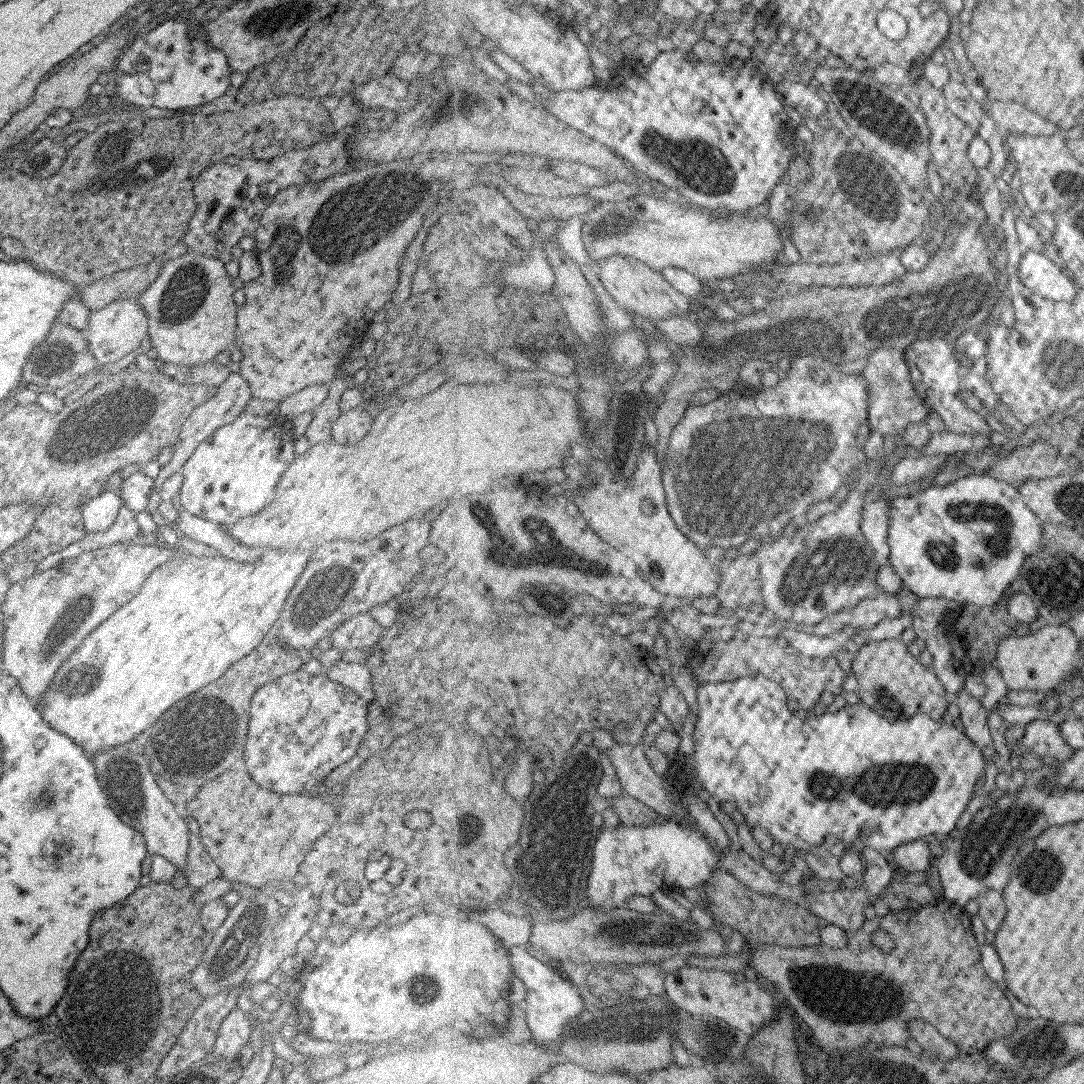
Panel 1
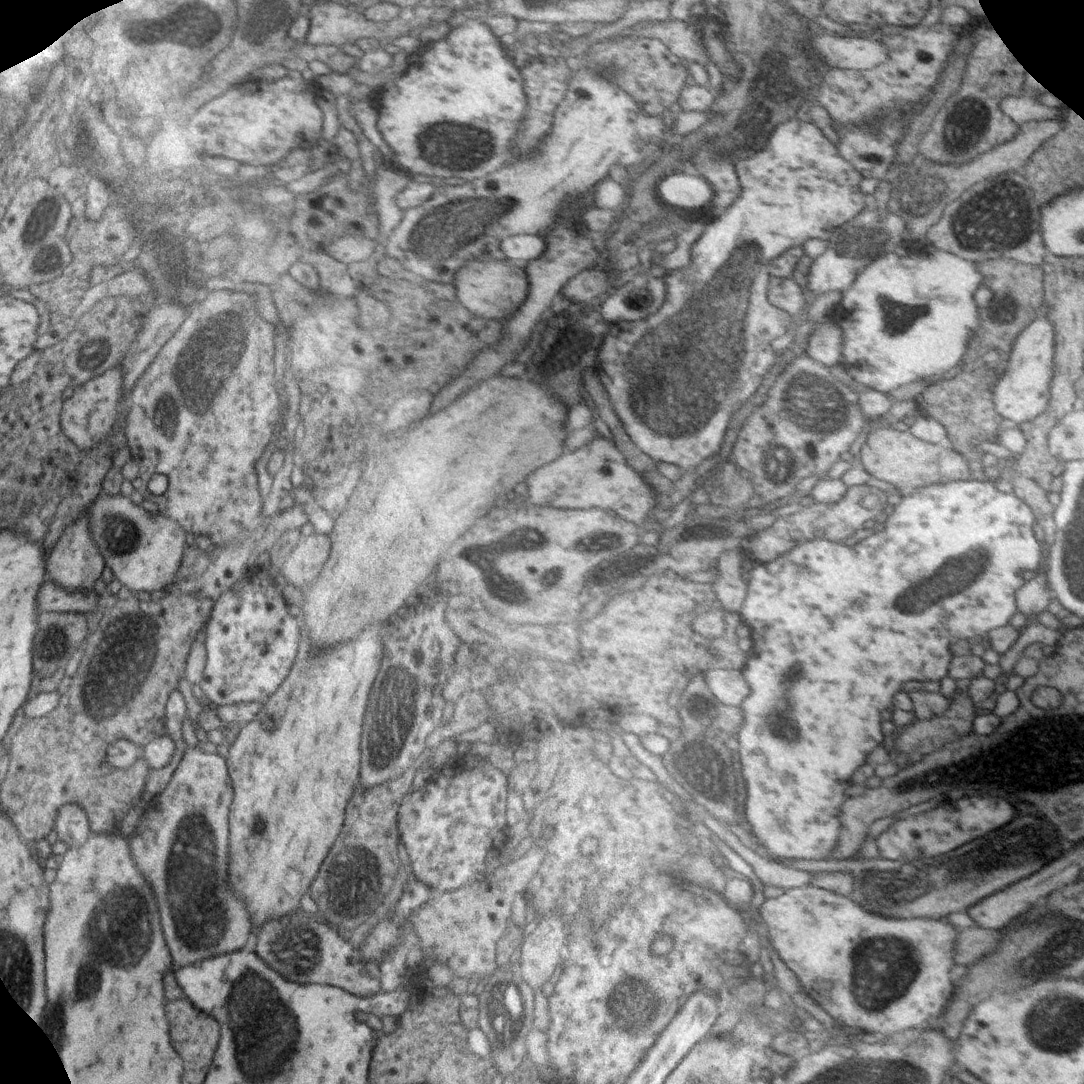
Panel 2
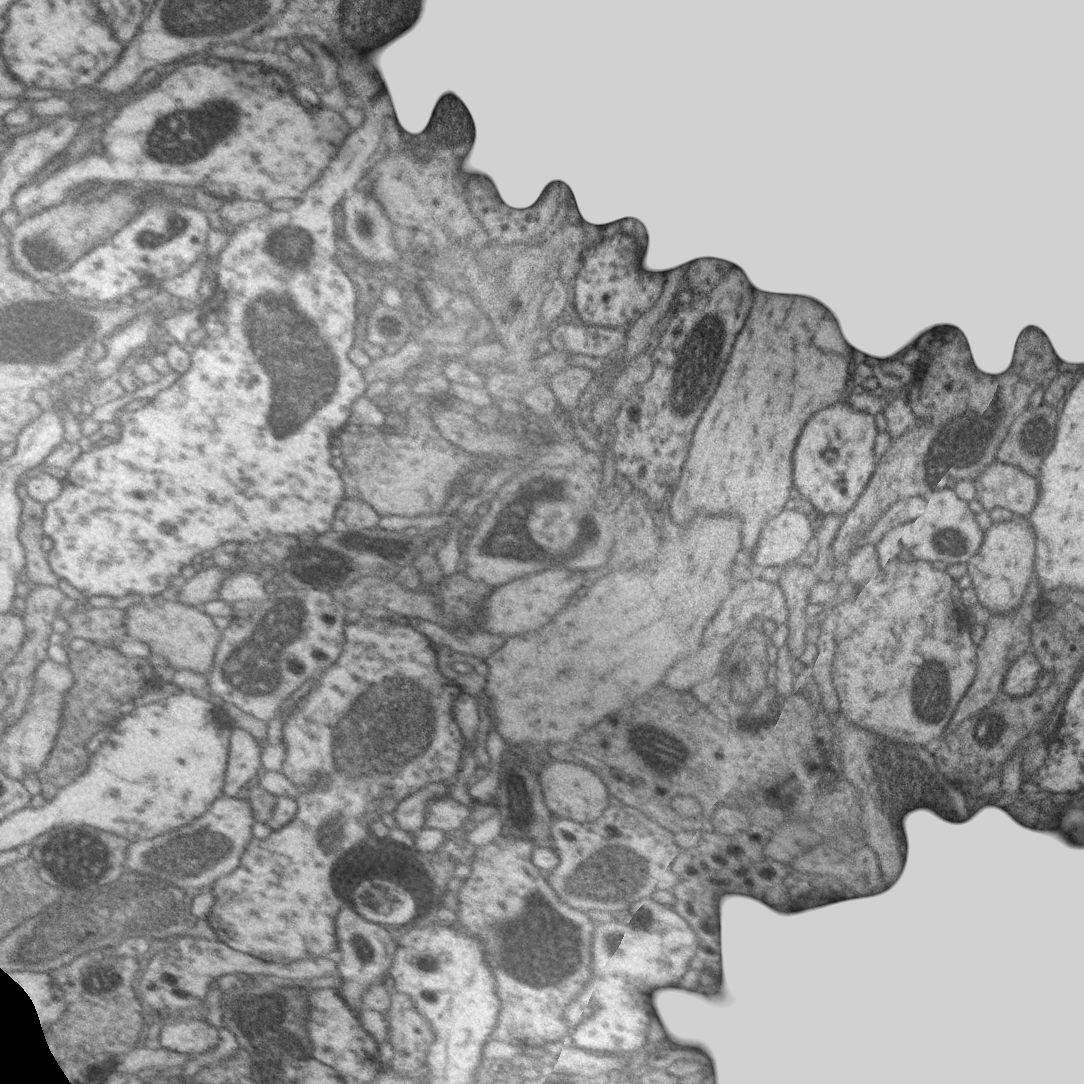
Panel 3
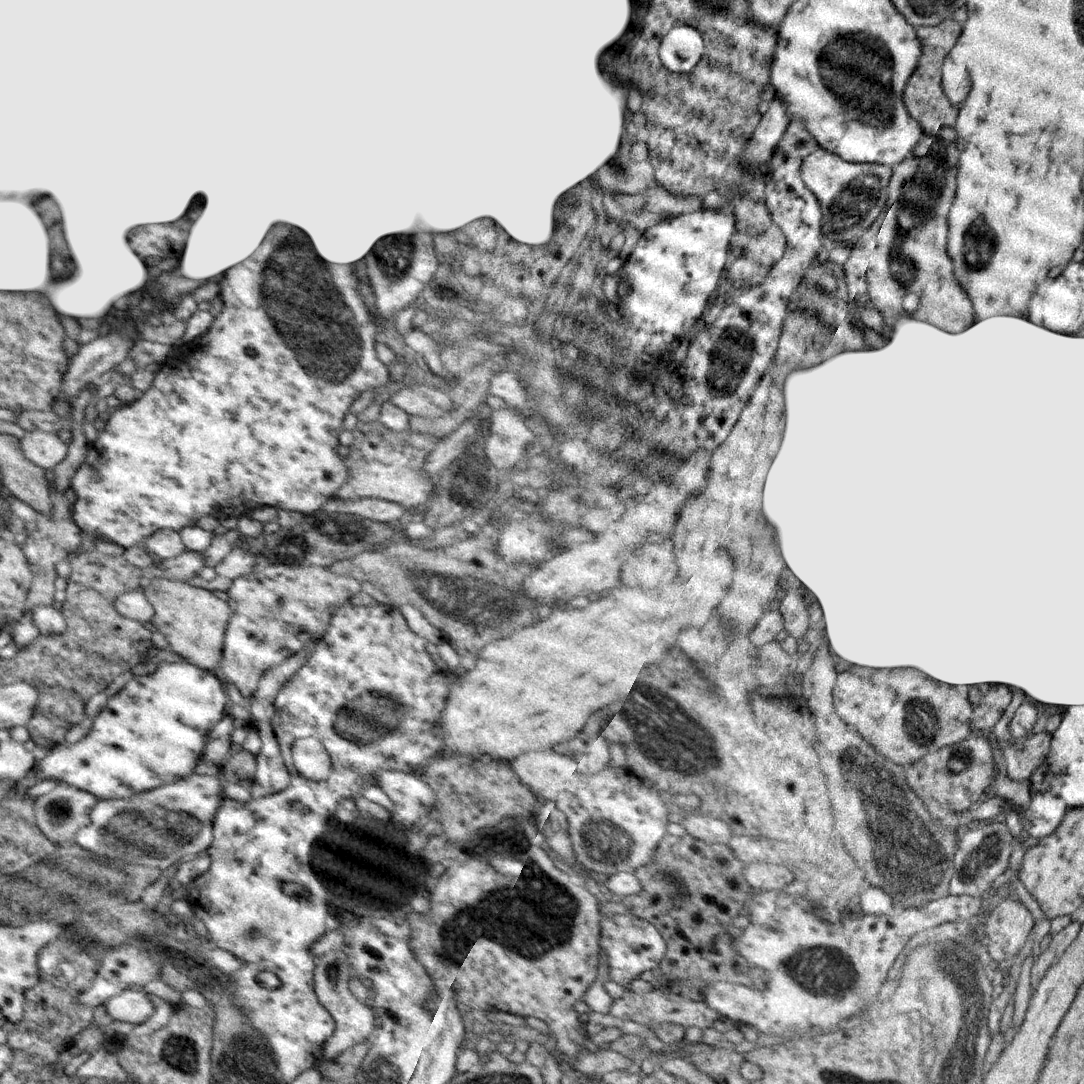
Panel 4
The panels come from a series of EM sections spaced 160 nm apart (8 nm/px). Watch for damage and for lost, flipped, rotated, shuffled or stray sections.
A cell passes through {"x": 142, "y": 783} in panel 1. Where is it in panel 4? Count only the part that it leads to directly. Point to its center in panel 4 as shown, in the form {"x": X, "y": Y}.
{"x": 849, "y": 196}

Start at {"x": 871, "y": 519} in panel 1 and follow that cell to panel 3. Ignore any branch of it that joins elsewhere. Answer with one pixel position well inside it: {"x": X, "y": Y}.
{"x": 242, "y": 763}

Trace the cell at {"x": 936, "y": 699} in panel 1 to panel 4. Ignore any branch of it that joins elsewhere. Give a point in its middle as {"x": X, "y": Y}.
{"x": 190, "y": 619}

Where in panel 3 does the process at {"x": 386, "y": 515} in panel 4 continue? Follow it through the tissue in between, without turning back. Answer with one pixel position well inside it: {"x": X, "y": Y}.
{"x": 349, "y": 515}

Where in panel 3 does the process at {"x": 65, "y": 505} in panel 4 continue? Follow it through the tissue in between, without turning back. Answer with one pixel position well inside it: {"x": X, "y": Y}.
{"x": 40, "y": 603}

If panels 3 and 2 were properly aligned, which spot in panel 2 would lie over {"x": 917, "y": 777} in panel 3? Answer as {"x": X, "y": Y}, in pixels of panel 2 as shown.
{"x": 169, "y": 304}

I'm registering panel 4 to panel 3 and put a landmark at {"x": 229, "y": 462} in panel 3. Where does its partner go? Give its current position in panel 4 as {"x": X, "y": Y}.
{"x": 239, "y": 437}

